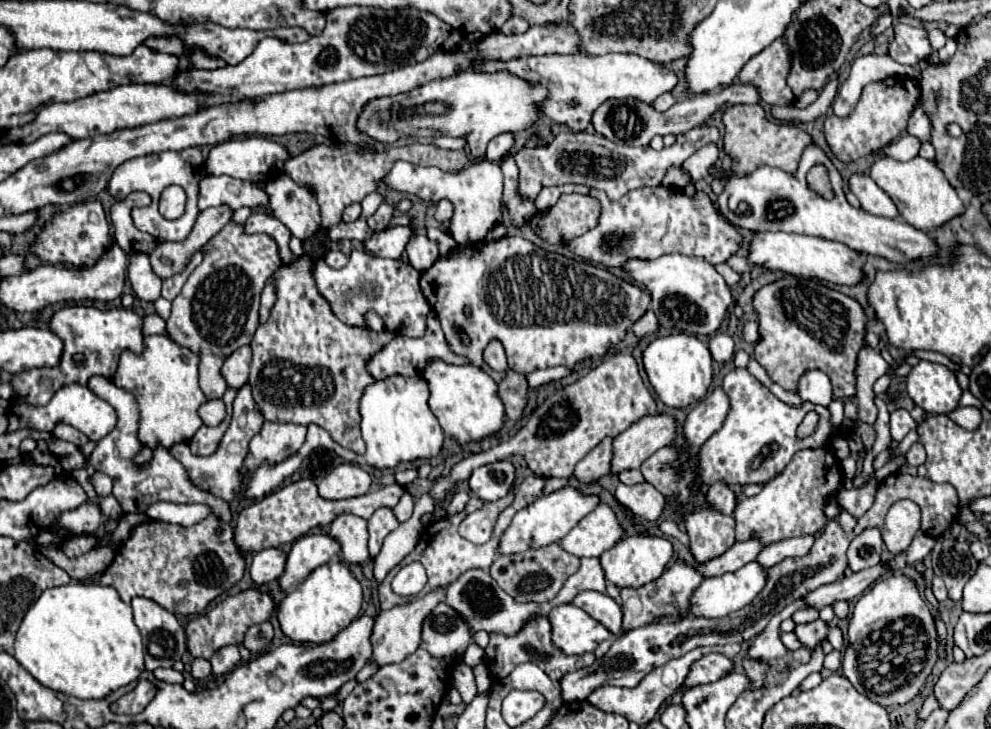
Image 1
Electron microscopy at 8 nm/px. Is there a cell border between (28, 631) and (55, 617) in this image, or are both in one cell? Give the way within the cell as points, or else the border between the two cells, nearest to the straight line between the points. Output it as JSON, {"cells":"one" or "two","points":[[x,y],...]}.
{"cells":"one","points":[[50,630]]}

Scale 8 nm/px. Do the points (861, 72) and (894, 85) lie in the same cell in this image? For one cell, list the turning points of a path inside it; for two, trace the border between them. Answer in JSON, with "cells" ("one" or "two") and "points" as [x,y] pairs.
{"cells":"two","points":[[831,112],[841,118],[849,116],[858,104],[863,88],[867,84],[896,75],[918,79]]}

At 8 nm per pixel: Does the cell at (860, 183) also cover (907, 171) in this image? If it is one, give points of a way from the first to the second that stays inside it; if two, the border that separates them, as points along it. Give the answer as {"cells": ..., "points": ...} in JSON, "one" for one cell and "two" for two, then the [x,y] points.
{"cells":"two","points":[[868,173],[879,185],[879,188],[889,194],[890,199],[893,200],[898,208],[900,218]]}

